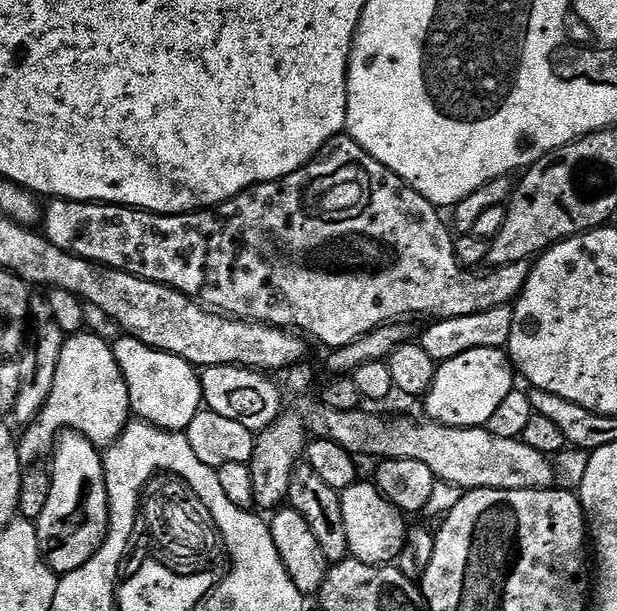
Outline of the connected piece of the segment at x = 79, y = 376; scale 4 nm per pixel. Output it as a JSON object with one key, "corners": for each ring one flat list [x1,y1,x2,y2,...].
{"corners":[[83,331,67,336,62,342,60,359,56,363,56,379,52,379,52,391,44,403,41,413,31,421,25,431,18,437,18,450,23,463,38,461,41,457,49,458,54,448,55,437,62,429,75,429,97,447,108,447,125,431,131,420,132,412,129,391,125,377,113,357,111,342,100,338,91,331]]}

